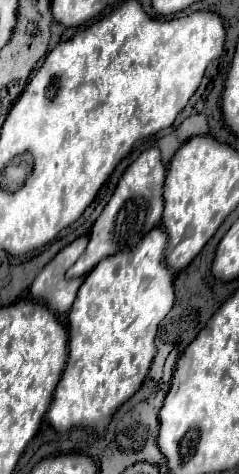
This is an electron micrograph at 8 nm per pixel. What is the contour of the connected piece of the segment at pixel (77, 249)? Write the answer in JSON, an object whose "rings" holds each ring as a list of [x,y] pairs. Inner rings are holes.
{"rings":[[[81,236],[75,242],[71,242],[69,246],[65,246],[33,280],[31,290],[29,290],[31,298],[45,300],[47,306],[55,314],[67,314],[79,286],[77,284],[59,284],[59,282],[65,280],[65,272],[85,252],[87,242],[89,242],[89,236]]]}

